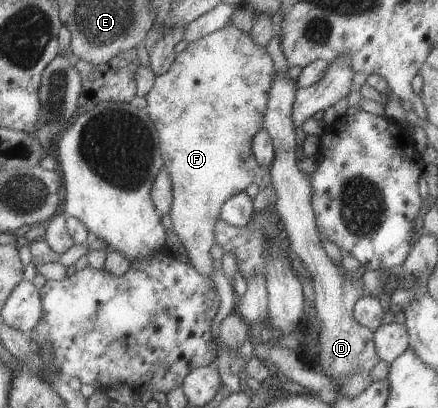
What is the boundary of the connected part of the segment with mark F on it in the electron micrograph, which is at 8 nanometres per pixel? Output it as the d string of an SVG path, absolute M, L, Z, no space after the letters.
M228 24L206 36L200 37L198 40L180 46L170 68L164 74L155 77L150 90L143 96L146 101L144 110L153 122L155 132L158 133L158 148L163 160L163 166L167 168L167 173L170 175L172 204L168 215L171 218L173 231L180 239L182 246L184 246L187 252L187 260L192 263L194 270L197 270L198 274L206 277L209 281L212 281L214 267L212 265L213 259L210 257L208 250L215 243L213 228L219 217L221 204L226 202L227 198L244 191L249 184L257 184L260 189L271 185L270 168L260 166L256 162L251 149L251 138L263 126L264 111L268 102L268 91L271 89L274 79L274 66L268 53L263 48L256 46L248 33L241 31L232 24Z

